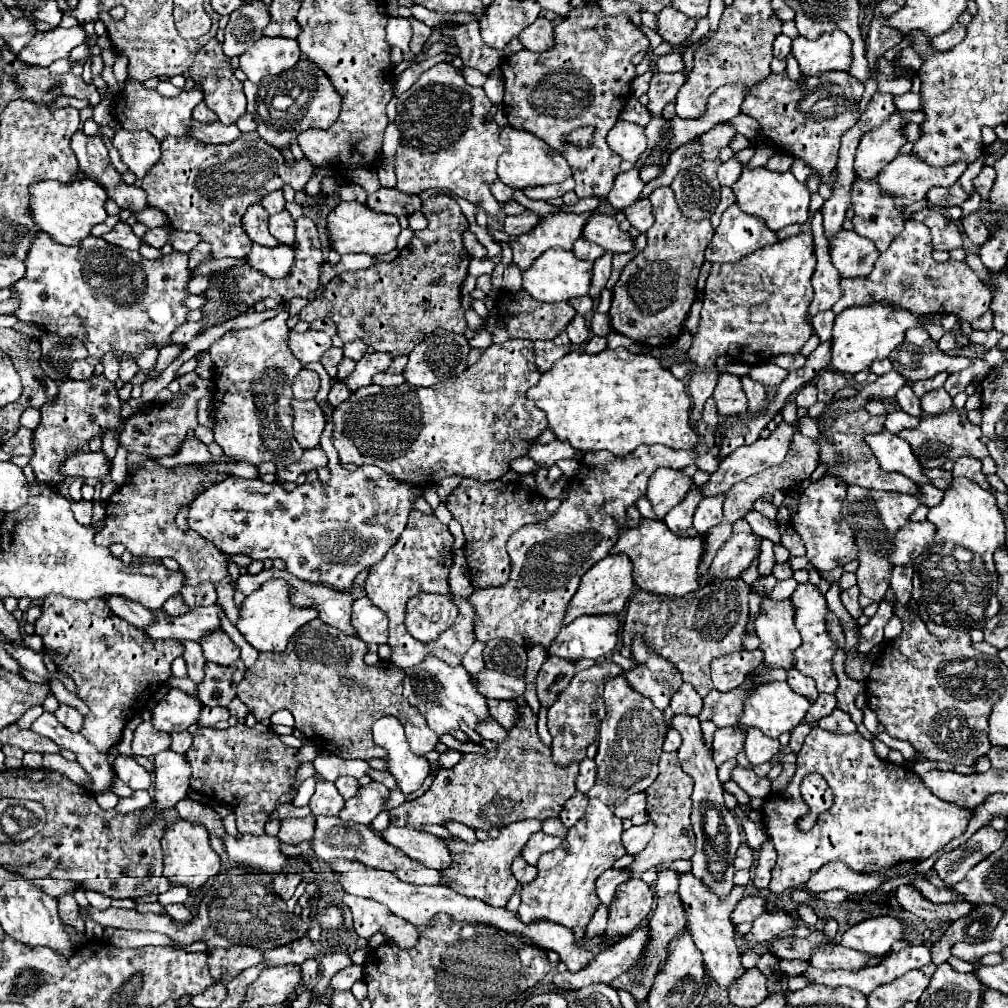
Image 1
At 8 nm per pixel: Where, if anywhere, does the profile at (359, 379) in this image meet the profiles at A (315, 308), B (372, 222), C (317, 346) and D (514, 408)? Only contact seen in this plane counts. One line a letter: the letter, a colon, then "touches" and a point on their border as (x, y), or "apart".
A: touches (384, 352)
B: apart
C: apart
D: touches (361, 387)

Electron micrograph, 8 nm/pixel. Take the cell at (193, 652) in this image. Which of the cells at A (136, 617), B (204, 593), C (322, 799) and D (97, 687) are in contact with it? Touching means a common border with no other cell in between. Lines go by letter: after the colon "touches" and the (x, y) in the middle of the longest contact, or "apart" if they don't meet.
A: apart
B: apart
C: apart
D: touches (183, 649)

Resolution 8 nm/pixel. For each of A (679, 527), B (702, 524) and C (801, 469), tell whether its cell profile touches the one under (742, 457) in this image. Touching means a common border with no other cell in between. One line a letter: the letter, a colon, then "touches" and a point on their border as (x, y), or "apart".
A: touches (700, 492)
B: touches (714, 495)
C: touches (766, 467)

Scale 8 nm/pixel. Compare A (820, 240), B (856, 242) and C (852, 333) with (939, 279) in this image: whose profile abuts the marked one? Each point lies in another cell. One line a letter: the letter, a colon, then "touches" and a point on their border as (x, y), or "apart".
A: touches (841, 293)
B: touches (868, 273)
C: touches (889, 305)

